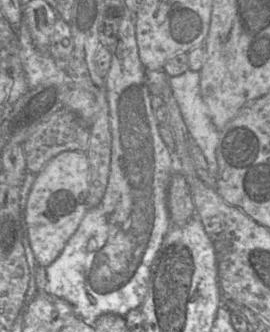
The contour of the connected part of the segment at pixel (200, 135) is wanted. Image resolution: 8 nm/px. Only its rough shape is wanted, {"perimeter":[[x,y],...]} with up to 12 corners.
{"perimeter":[[200,71],[168,82],[191,138],[218,175],[215,127],[200,90]]}

